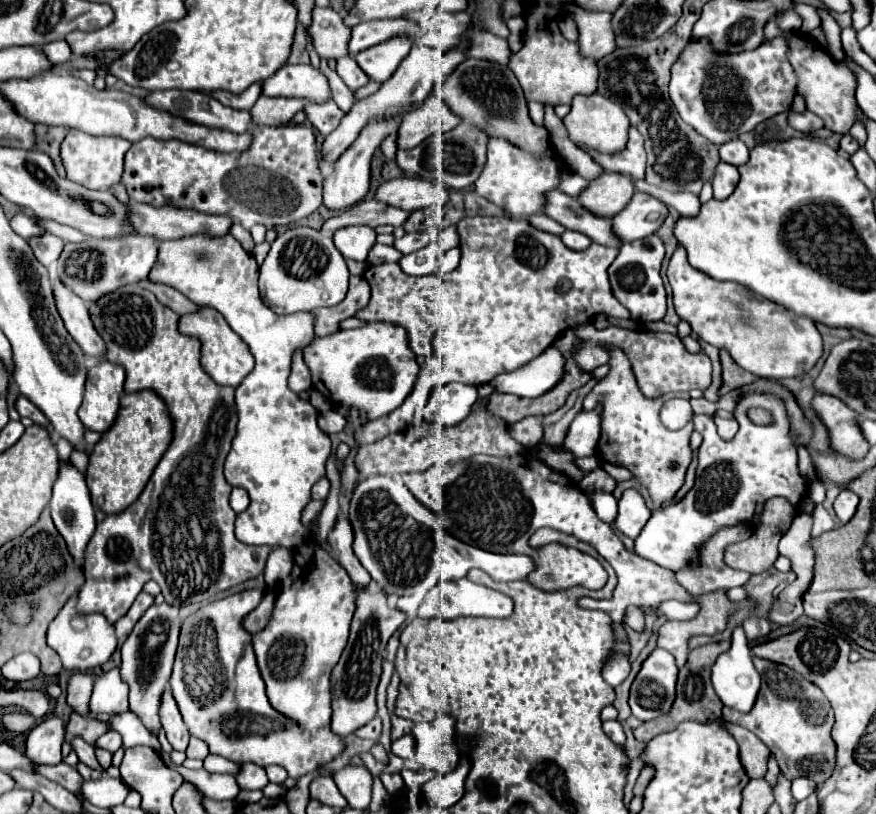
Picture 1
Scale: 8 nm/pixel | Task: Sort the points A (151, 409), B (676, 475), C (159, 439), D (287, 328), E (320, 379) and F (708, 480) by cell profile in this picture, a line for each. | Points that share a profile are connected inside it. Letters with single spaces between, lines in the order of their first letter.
A C
B
D
E
F

